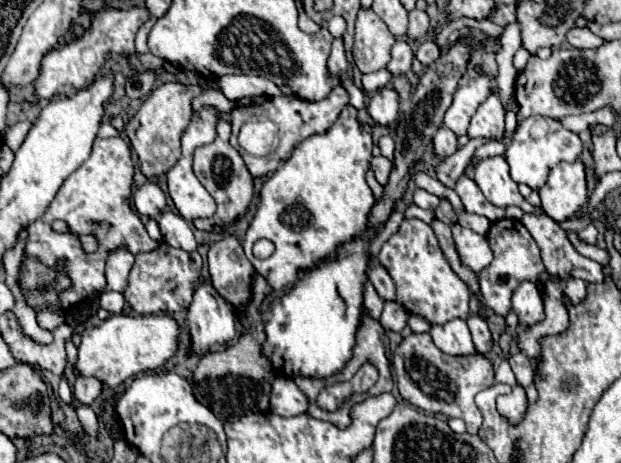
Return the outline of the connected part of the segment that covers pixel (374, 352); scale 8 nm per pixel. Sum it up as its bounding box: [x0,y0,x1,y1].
[330,309,394,395]

